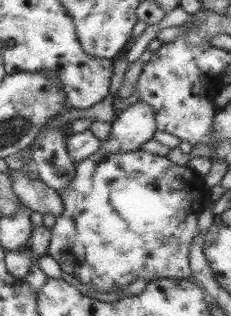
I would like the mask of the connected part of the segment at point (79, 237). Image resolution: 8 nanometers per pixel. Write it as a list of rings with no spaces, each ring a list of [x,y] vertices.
[[[141,149],[135,151],[125,151],[121,153],[110,153],[101,155],[98,152],[82,159],[74,167],[73,177],[69,181],[67,189],[57,190],[57,195],[62,203],[62,212],[55,218],[53,226],[50,228],[50,240],[46,254],[54,259],[54,264],[61,268],[61,271],[69,273],[77,281],[85,285],[93,284],[93,288],[98,292],[107,293],[109,297],[114,294],[113,287],[127,286],[135,279],[145,279],[147,283],[159,278],[187,279],[191,270],[188,264],[189,246],[196,234],[197,217],[206,206],[208,189],[203,187],[203,179],[191,171],[186,165],[177,166],[166,157],[159,157],[152,153],[147,153]]]

